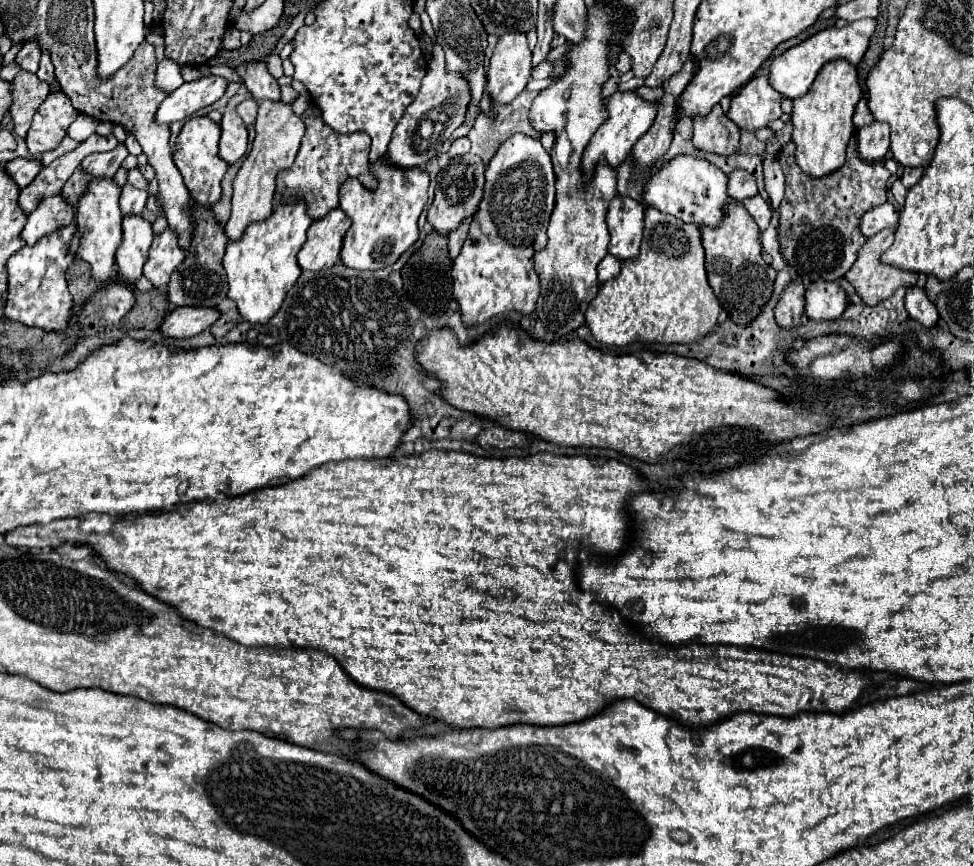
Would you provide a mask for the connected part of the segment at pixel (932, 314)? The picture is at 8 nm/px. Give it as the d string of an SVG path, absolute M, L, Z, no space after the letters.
M910 286L906 290L906 310L924 328L930 328L938 322L938 310L934 308L934 304L928 300L926 292L920 286Z

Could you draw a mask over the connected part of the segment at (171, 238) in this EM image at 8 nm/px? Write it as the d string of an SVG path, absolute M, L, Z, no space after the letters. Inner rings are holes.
M166 228L160 234L154 234L148 260L144 264L144 276L156 286L164 288L170 280L170 272L184 260L184 250L178 244L178 234L172 228Z

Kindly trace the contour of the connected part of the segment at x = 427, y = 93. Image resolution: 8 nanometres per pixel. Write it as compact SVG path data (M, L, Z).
M436 44L428 64L428 72L422 78L420 92L416 94L412 104L404 110L404 116L400 118L398 126L392 132L386 158L400 168L414 168L414 166L428 164L428 160L442 150L450 134L464 122L470 100L472 100L472 94L470 94L468 80L460 72L446 70L442 46Z

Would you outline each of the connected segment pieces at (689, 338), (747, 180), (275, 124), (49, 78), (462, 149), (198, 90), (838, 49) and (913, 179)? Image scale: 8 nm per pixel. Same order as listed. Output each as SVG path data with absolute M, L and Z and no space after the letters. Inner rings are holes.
M646 206L644 222L640 254L624 260L614 280L600 284L598 296L586 310L586 324L592 336L608 346L626 346L630 342L690 344L702 340L718 322L720 302L706 280L700 230L652 206Z
M734 170L728 176L728 196L732 200L742 202L744 198L750 198L754 194L758 194L758 188L756 188L756 180L754 180L754 176L750 172Z
M264 100L258 106L258 118L256 118L256 138L252 142L252 150L248 158L244 160L242 168L238 170L234 178L234 196L232 196L232 216L226 224L226 236L230 240L238 240L242 236L246 224L256 220L266 220L274 210L274 190L276 190L276 174L284 168L290 168L290 164L296 158L296 152L300 148L300 140L304 136L304 122L300 116L294 114L292 104L284 102L272 102Z
M42 50L42 60L40 60L40 68L38 68L38 78L40 80L46 80L46 82L54 82L54 64L50 60L50 52L48 50Z
M458 138L458 140L454 140L454 142L450 144L450 148L448 148L448 156L456 158L456 156L466 154L468 150L470 150L470 140L468 140L468 138Z
M206 76L194 82L186 82L166 96L166 100L160 104L156 112L156 120L162 124L186 120L196 110L216 102L224 94L226 86L228 82L220 76Z
M862 18L844 28L826 28L822 32L810 36L808 40L800 42L798 46L788 48L778 58L774 58L770 64L770 74L768 74L770 86L774 86L782 96L786 96L790 100L806 94L810 90L810 84L814 82L818 70L822 68L822 64L836 60L836 58L844 58L856 66L862 60L864 52L868 50L868 42L870 42L870 36L874 34L874 28L876 28L874 18Z
M904 168L904 174L902 174L902 184L906 186L906 188L912 188L918 180L920 180L920 176L922 176L922 172L924 172L924 168Z

